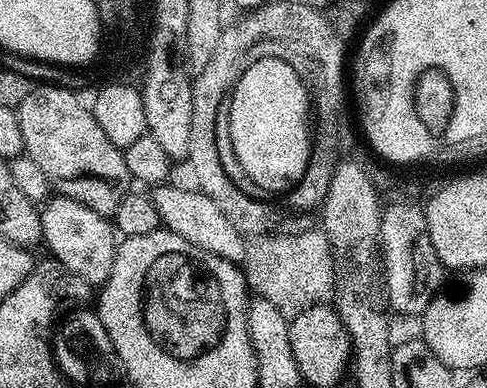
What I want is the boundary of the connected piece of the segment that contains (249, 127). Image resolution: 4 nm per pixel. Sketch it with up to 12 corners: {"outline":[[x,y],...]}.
{"outline":[[283,57],[243,70],[227,140],[260,189],[310,152],[310,93]]}

